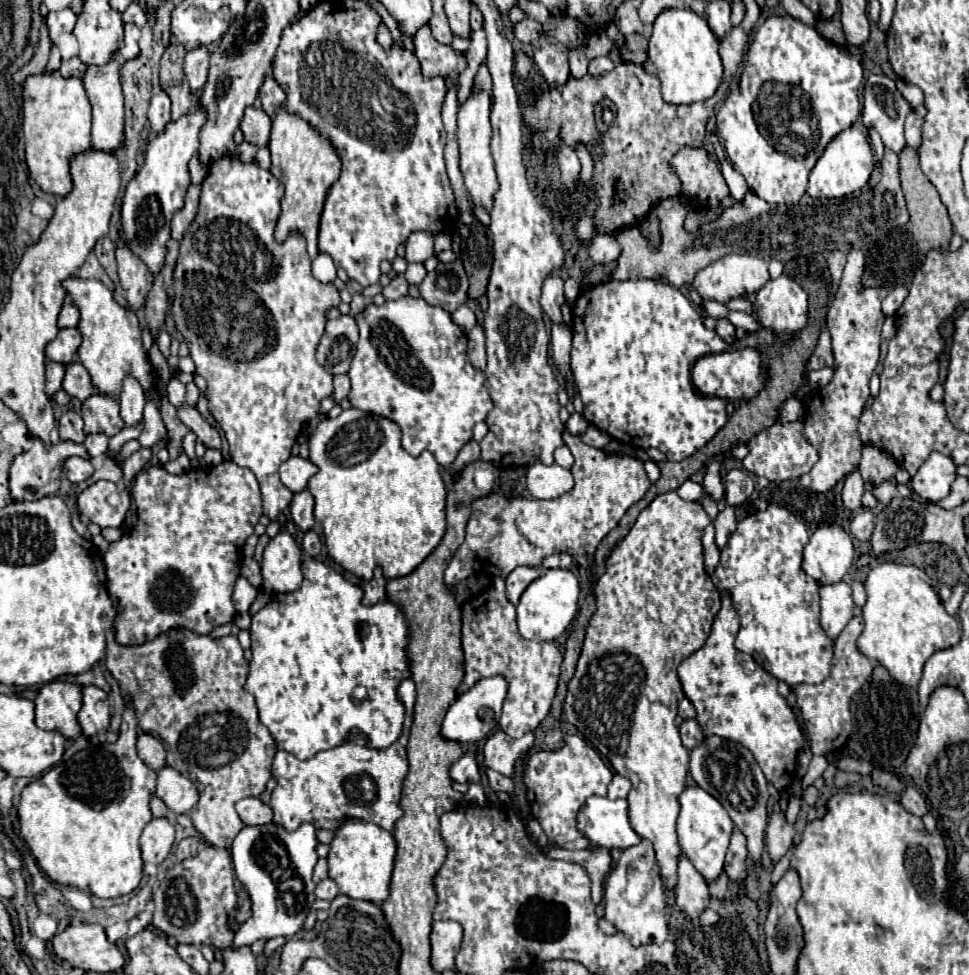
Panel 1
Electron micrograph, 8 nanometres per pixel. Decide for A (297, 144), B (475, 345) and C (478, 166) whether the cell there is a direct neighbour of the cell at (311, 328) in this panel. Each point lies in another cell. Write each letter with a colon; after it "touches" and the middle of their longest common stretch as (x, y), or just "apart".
A: touches (281, 213)
B: apart
C: apart

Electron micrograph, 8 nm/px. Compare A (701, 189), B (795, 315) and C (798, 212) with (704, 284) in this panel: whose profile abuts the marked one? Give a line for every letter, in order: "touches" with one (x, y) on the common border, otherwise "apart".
A: apart
B: touches (761, 287)
C: touches (728, 254)

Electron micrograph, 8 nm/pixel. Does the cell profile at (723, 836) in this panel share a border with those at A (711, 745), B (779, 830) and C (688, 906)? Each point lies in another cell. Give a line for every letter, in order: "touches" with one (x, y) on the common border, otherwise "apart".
A: touches (717, 800)
B: apart
C: touches (694, 867)

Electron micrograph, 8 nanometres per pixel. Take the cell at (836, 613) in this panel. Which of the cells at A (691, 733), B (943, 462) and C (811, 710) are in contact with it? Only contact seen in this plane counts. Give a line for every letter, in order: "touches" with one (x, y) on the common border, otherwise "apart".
A: apart
B: apart
C: touches (844, 626)

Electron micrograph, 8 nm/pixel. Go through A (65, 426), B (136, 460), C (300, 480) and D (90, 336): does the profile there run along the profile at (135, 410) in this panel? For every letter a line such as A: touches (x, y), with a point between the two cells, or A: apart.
A: apart
B: apart
C: apart
D: touches (137, 382)

